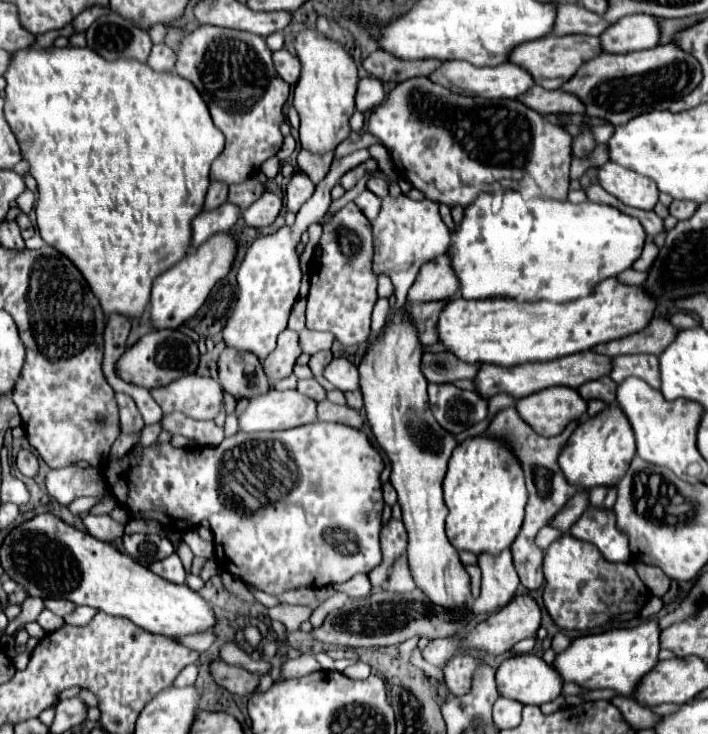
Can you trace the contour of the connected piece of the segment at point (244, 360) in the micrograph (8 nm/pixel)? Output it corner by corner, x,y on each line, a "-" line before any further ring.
225,349
219,357
219,383
237,401
265,395
271,389
259,359
253,353
237,353
235,349

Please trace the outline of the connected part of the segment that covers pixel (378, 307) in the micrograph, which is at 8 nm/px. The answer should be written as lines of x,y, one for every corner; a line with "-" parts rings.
387,298
378,299
371,316
371,331
378,333
386,322
386,317
390,310

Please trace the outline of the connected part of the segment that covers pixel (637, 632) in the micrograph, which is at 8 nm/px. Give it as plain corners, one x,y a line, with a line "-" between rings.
647,621
631,629
610,629
601,633
575,637
567,649
557,653
553,667
563,681
577,683
583,689
613,689
619,695
633,695
637,683
657,665
659,627

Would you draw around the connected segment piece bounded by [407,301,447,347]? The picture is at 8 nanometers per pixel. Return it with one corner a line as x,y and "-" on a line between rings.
425,301
421,305
411,305
409,317
415,321
419,339
425,347
431,347
437,341
437,317
441,315
441,309
447,305
447,301

